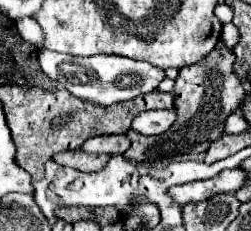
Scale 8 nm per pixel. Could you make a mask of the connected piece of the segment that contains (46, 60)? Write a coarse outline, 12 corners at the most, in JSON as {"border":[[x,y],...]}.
{"border":[[40,51],[74,97],[110,107],[166,77],[148,61]]}

